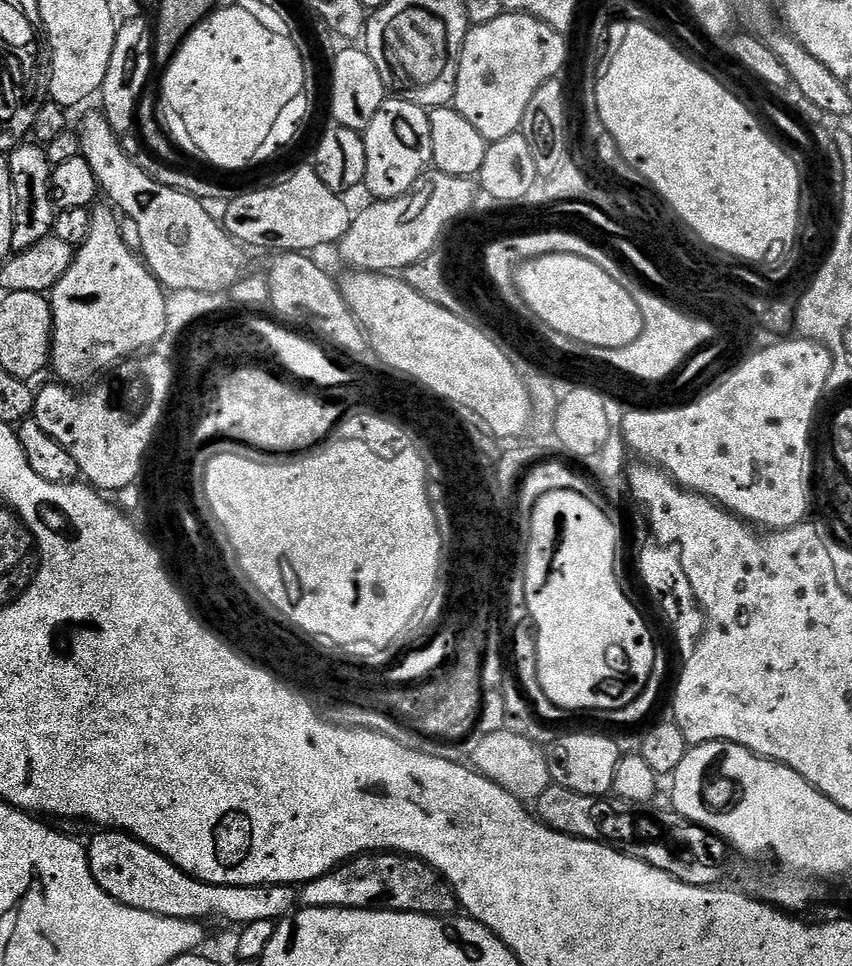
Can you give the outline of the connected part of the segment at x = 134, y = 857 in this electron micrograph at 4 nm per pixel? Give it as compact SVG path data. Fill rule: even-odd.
M115 830L97 831L92 841L87 841L90 874L94 874L94 882L110 894L122 906L130 906L134 910L146 910L146 914L158 914L162 918L182 918L183 920L225 920L228 926L243 926L254 922L281 921L292 915L298 908L298 892L290 884L263 884L262 886L222 886L202 882L190 874L186 874L174 862L170 862L162 854L158 854L150 846L132 837L131 832Z

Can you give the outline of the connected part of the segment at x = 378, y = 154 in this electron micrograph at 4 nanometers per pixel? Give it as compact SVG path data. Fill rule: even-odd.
M399 98L385 99L384 105L374 114L370 126L364 129L364 145L366 146L366 174L363 187L368 188L373 201L397 200L406 194L418 182L418 178L429 171L432 164L432 147L430 146L430 118L428 112L419 108L414 102Z

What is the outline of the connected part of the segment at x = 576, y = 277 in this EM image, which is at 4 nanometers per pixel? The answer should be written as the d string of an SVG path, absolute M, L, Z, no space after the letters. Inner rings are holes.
M550 254L525 260L515 269L517 293L531 315L548 329L590 347L622 348L634 342L643 330L638 304L606 270L574 258L574 254Z

